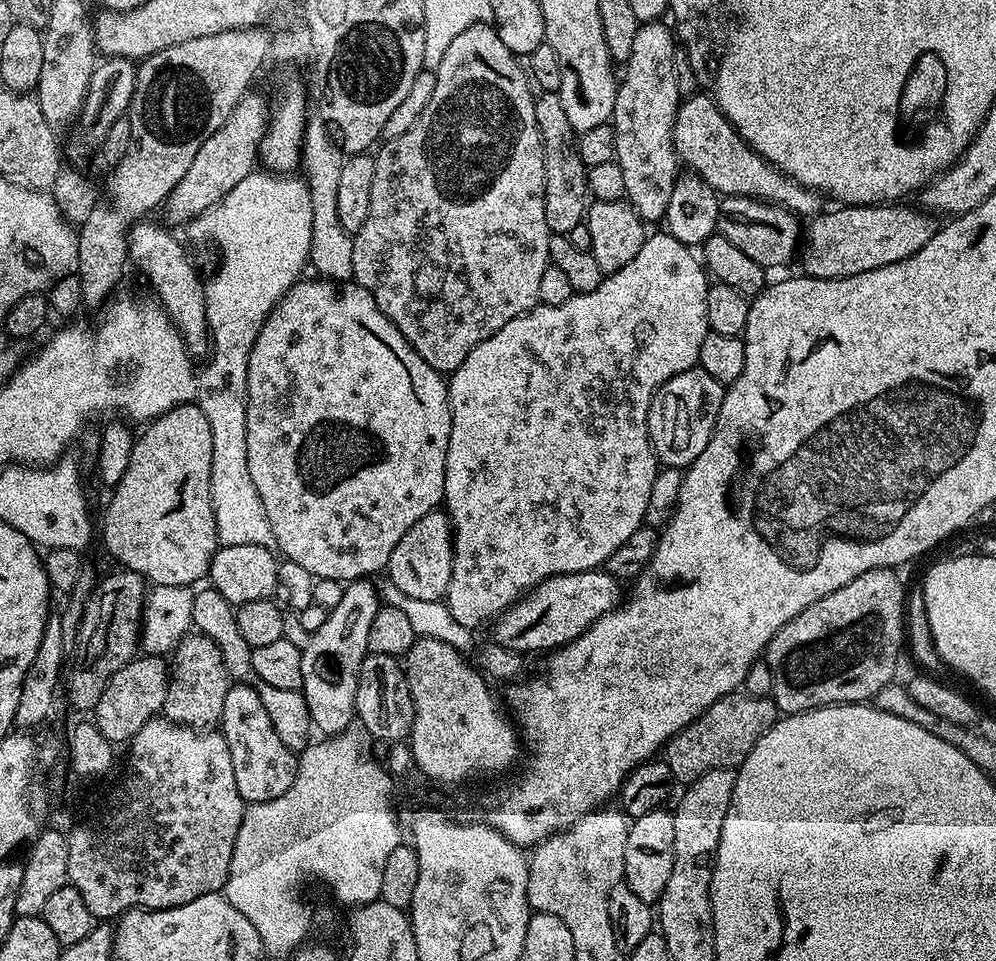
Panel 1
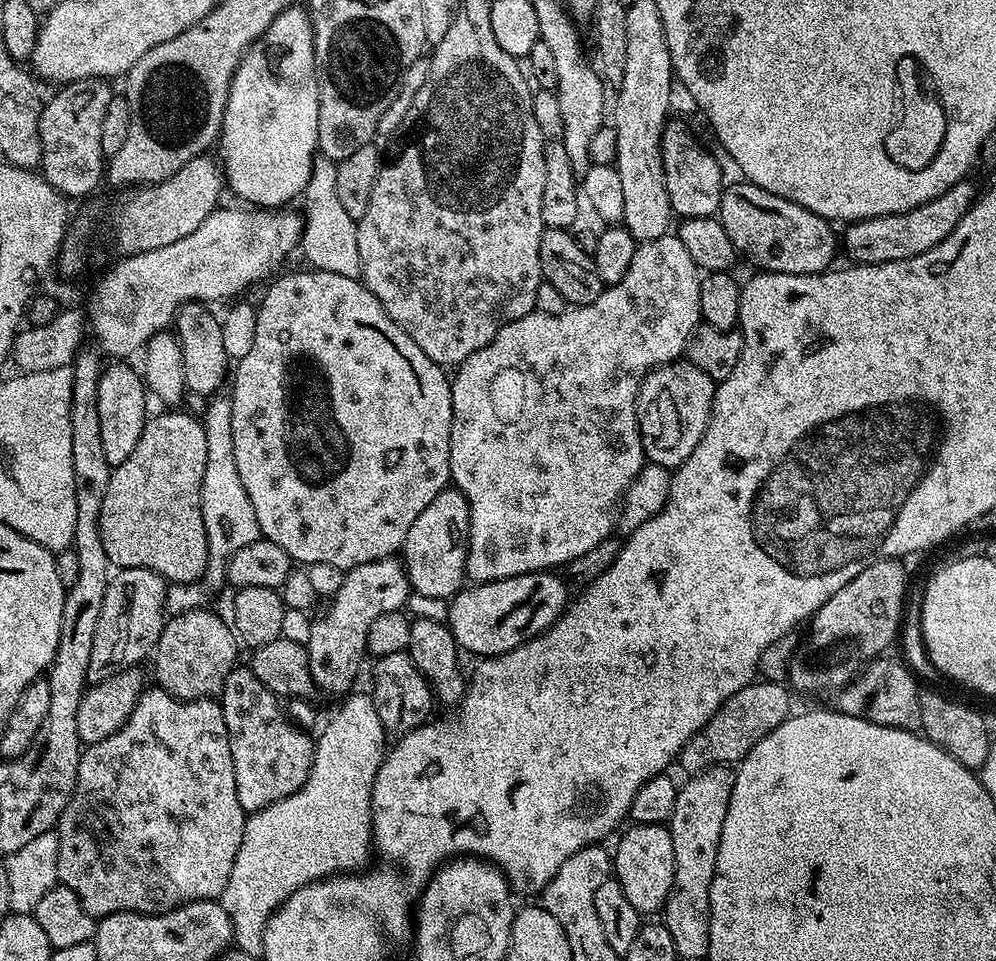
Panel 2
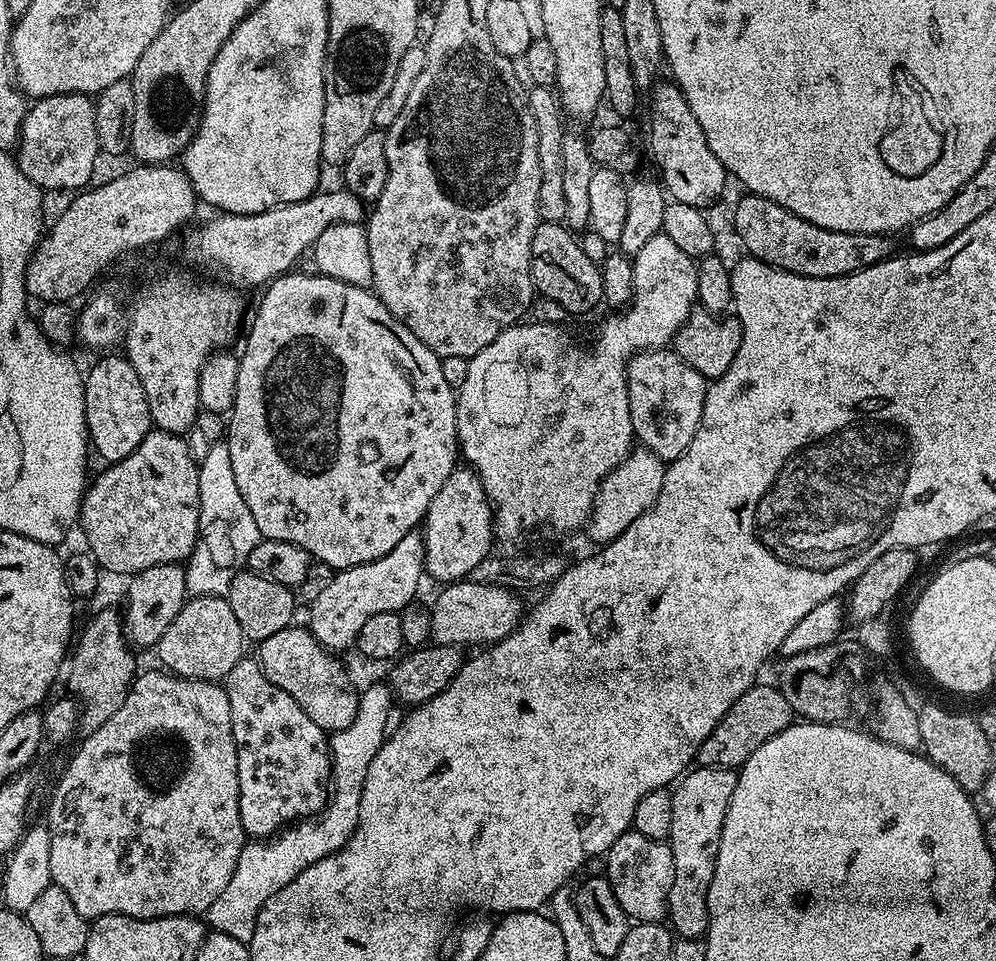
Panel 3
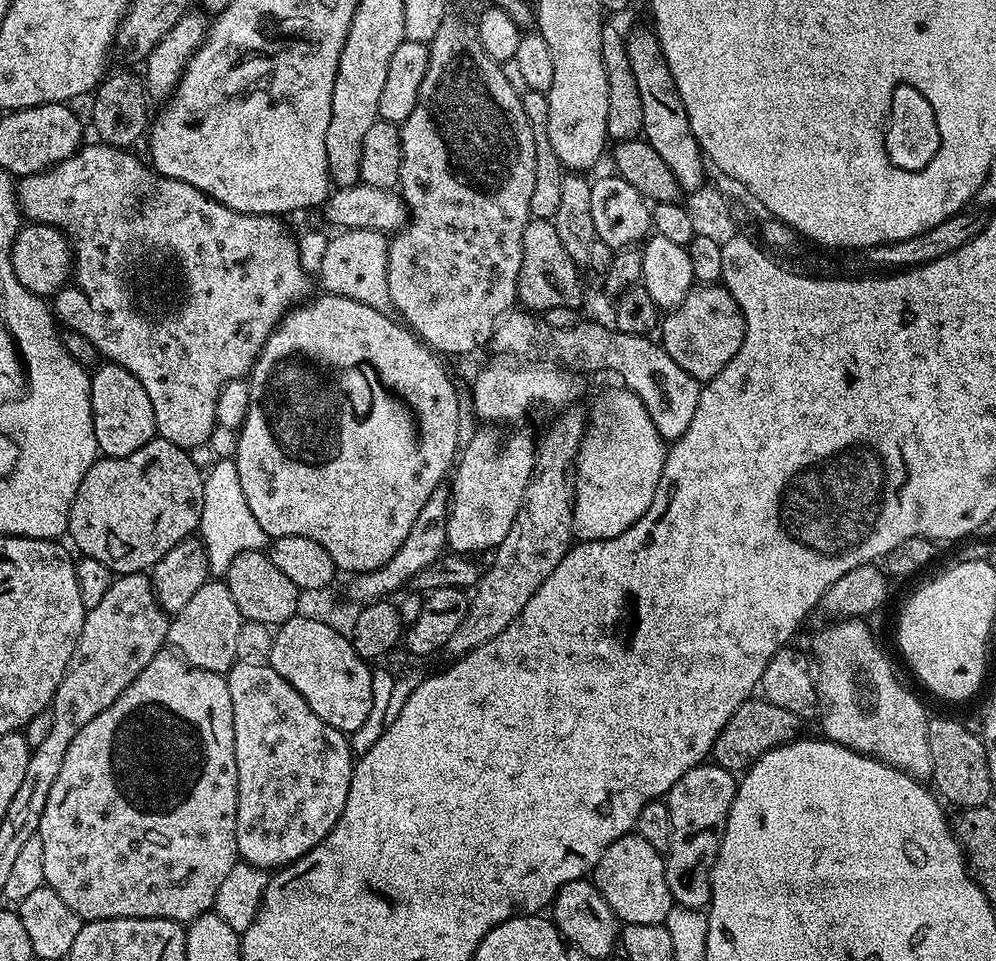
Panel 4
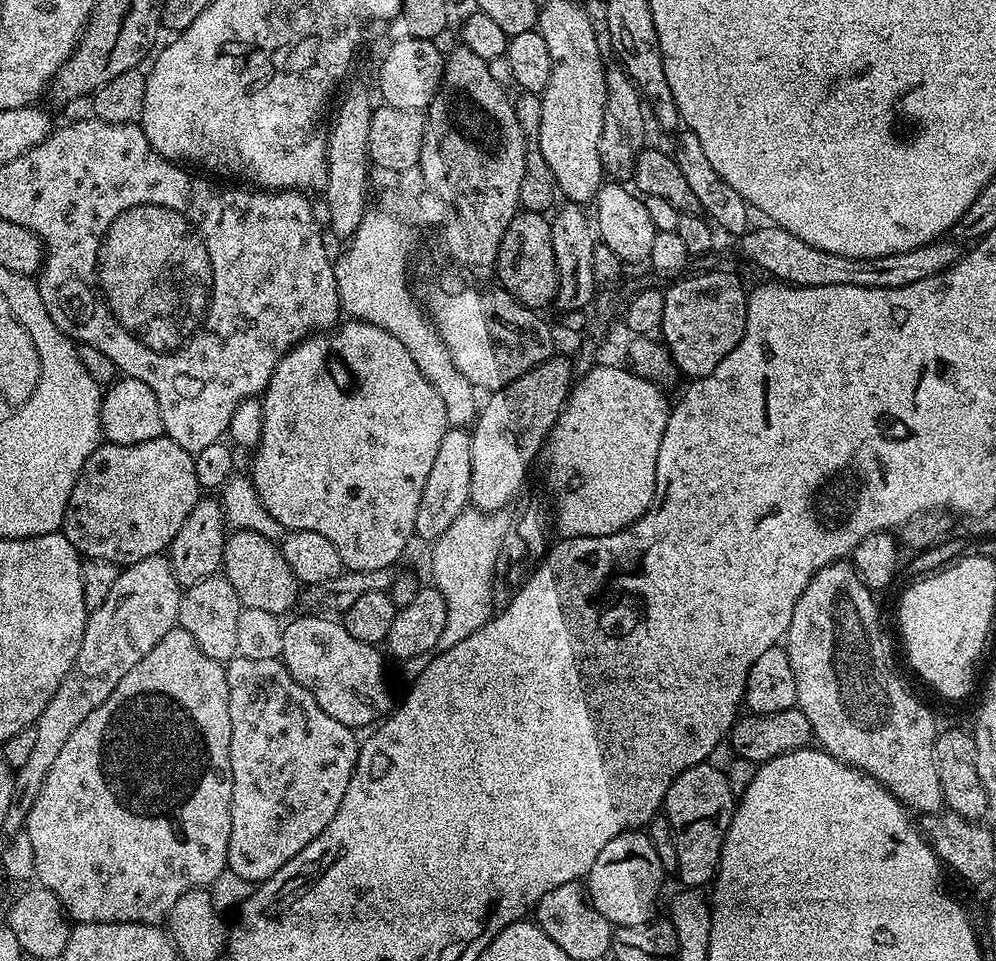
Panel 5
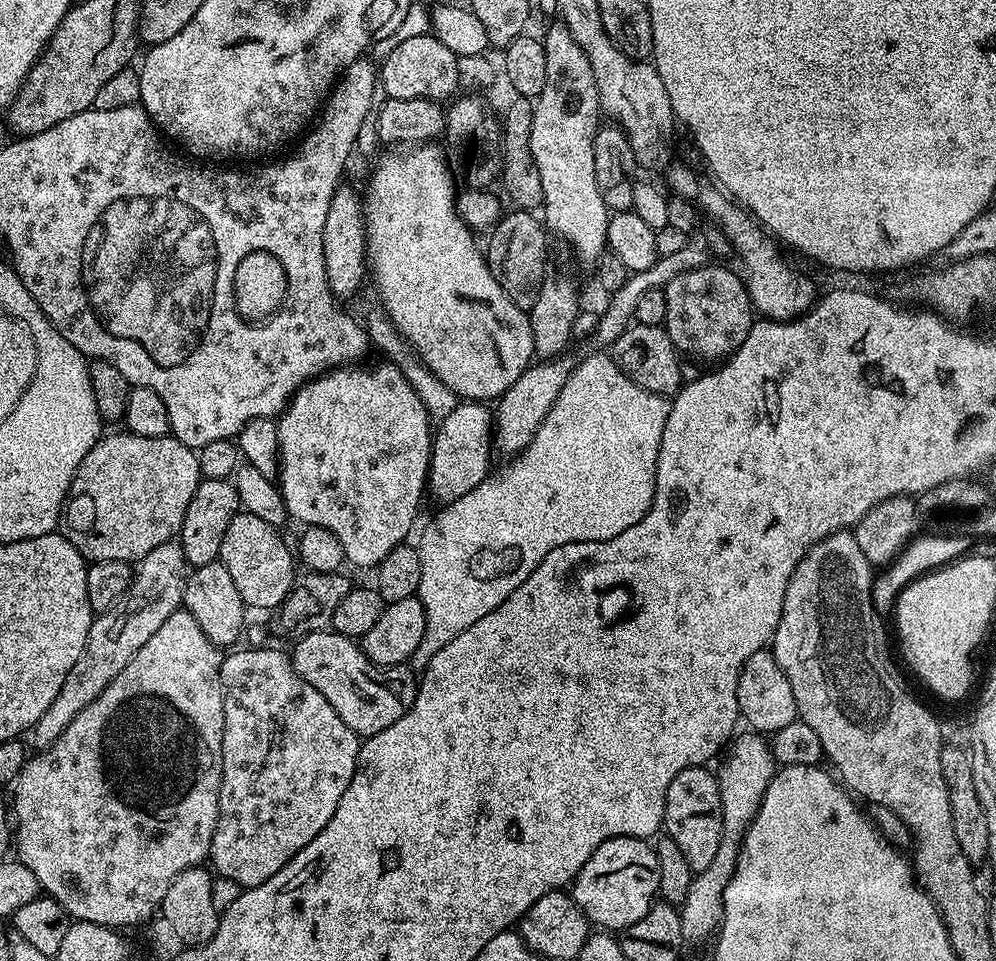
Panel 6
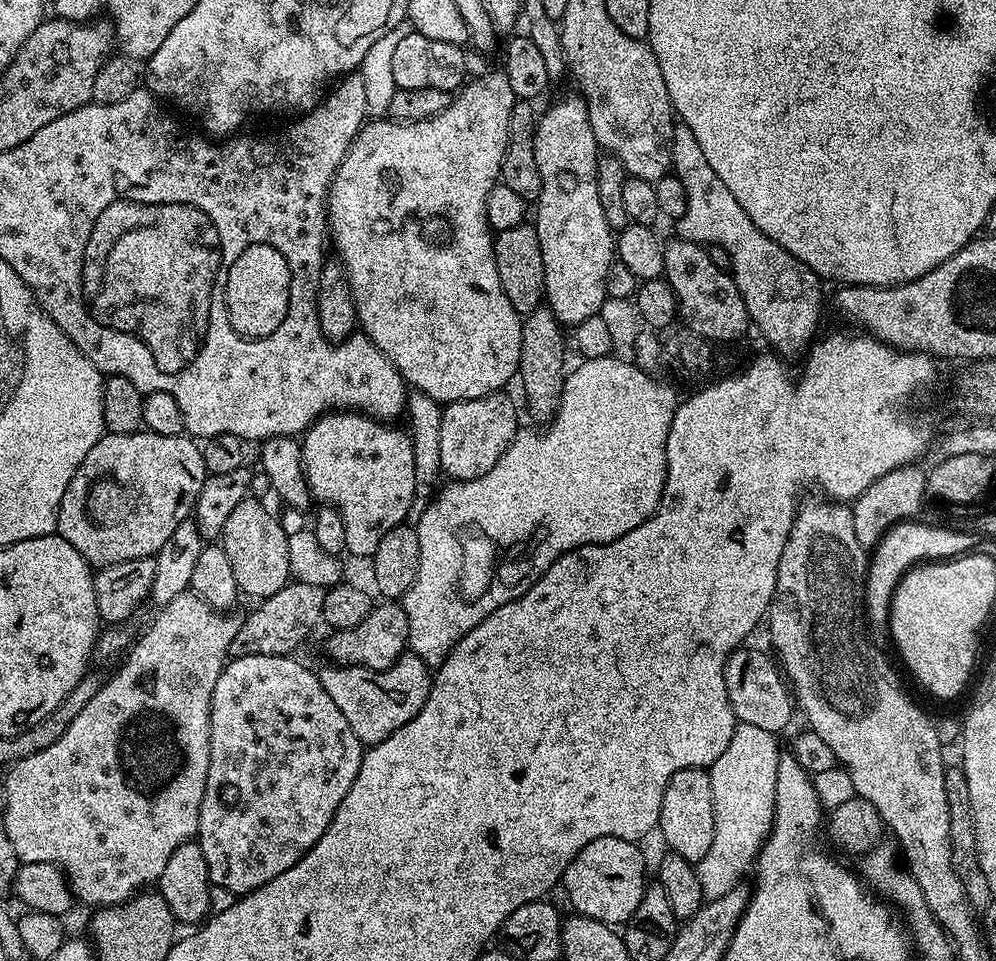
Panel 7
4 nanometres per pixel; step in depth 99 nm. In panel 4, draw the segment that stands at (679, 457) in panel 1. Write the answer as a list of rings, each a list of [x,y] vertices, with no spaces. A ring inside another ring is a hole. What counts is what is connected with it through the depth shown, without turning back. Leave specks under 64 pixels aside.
[[[513,310],[497,324],[490,344],[496,347],[497,353],[511,354],[528,362],[543,358],[568,370],[585,368],[588,372],[596,372],[599,368],[609,368],[617,372],[624,379],[621,380],[623,387],[629,388],[644,403],[658,434],[665,442],[677,440],[686,432],[686,426],[690,426],[690,418],[694,418],[694,409],[698,406],[701,381],[686,374],[686,370],[682,370],[682,366],[678,366],[678,362],[666,354],[663,344],[651,335],[635,336],[617,332],[615,327],[608,325],[607,328],[588,318],[581,319],[579,324],[566,330],[554,330],[531,311]]]

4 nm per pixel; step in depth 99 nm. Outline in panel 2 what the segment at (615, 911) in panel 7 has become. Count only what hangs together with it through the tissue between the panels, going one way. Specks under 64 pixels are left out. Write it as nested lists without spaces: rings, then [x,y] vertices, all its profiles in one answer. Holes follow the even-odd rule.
[[[633,823],[632,829],[621,838],[614,848],[614,879],[622,886],[622,894],[638,910],[641,917],[648,918],[651,912],[656,914],[663,913],[664,903],[668,900],[668,895],[674,884],[674,842],[672,841],[671,831],[663,824],[638,824]]]

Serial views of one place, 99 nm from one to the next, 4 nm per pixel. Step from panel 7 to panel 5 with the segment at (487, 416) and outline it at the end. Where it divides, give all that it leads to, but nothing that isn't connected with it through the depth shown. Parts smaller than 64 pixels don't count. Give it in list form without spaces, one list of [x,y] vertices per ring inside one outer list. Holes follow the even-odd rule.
[[[449,427],[446,438],[438,445],[438,455],[434,458],[434,466],[430,470],[430,478],[426,478],[426,486],[422,486],[422,502],[418,502],[418,518],[415,535],[427,542],[435,542],[439,536],[446,534],[450,522],[458,518],[469,507],[470,494],[470,446],[472,433],[467,427]]]

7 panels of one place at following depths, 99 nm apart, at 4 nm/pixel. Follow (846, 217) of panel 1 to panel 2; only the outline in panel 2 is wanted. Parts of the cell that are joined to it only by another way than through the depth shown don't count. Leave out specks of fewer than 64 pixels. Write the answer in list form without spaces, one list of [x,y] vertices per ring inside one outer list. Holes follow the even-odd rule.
[[[971,179],[958,181],[946,194],[918,206],[914,210],[906,210],[902,214],[886,214],[869,220],[858,220],[847,225],[842,232],[842,248],[848,251],[849,261],[856,264],[881,264],[882,262],[898,262],[906,258],[914,258],[926,254],[938,242],[942,242],[958,226],[958,222],[968,213],[978,199],[978,191],[971,184]]]

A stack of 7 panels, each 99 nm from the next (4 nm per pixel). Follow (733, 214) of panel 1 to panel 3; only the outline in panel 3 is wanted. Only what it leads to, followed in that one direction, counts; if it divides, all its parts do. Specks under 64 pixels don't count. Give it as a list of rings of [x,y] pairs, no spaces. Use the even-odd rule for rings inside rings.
[[[751,194],[743,195],[736,208],[735,228],[743,249],[756,260],[764,261],[774,268],[806,277],[842,277],[846,274],[856,273],[862,268],[868,268],[888,259],[896,250],[893,242],[895,239],[885,233],[866,235],[861,232],[826,230],[824,227],[815,226],[812,222],[798,218],[796,214],[792,214],[785,207],[778,206],[777,203],[770,202],[769,199]]]

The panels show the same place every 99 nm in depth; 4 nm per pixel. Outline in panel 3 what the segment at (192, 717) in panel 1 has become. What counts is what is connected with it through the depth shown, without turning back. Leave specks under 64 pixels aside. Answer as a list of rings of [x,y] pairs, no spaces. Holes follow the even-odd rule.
[[[196,596],[185,600],[182,610],[178,610],[178,618],[166,626],[166,634],[154,646],[154,653],[161,660],[163,667],[174,676],[187,680],[223,681],[225,676],[234,670],[234,666],[245,655],[246,637],[242,626],[238,626],[238,618],[234,618],[234,610],[230,610],[230,602],[223,596]]]

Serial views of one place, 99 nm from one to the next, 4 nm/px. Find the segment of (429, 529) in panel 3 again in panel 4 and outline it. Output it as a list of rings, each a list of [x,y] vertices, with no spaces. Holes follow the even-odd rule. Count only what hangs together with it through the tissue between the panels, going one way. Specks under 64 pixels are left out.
[[[485,429],[476,430],[463,445],[450,476],[446,544],[456,554],[480,554],[476,552],[484,552],[487,548],[494,550],[502,538],[510,534],[514,514],[518,514],[518,506],[522,506],[532,467],[536,465],[538,444],[535,439],[531,440],[524,432],[516,432],[506,437],[500,448],[492,430]]]

